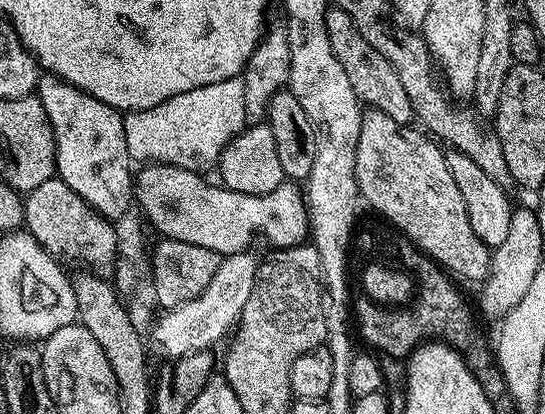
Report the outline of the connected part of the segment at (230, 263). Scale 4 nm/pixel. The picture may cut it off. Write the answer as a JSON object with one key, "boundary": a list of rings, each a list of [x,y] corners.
{"boundary":[[[246,250],[224,257],[219,270],[215,270],[215,278],[211,278],[207,290],[203,290],[199,298],[191,298],[191,302],[183,302],[183,306],[161,314],[153,328],[152,347],[154,344],[163,355],[176,358],[192,352],[204,352],[212,349],[212,344],[219,343],[221,339],[224,341],[241,319],[241,311],[243,306],[247,306],[247,298],[251,298],[259,263],[258,257],[253,257],[251,253],[252,251]]]}

